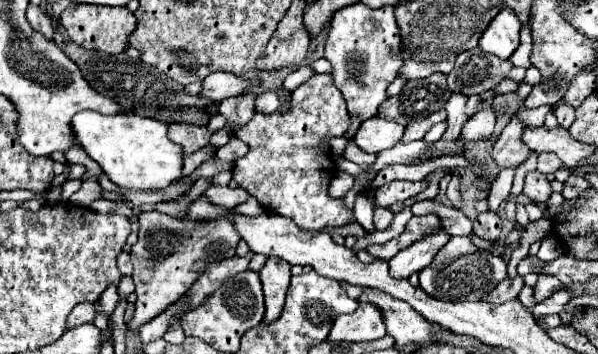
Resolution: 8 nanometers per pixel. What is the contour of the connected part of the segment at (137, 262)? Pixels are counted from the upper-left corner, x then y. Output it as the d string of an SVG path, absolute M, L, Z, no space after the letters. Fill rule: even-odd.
M146 211L138 215L138 241L132 245L130 257L134 265L134 285L136 285L136 311L134 317L126 323L126 327L134 333L140 333L140 327L152 317L166 311L172 303L176 303L190 285L198 279L198 275L214 261L234 257L236 243L240 235L234 231L228 219L216 219L208 223L180 223L178 219L158 213Z

